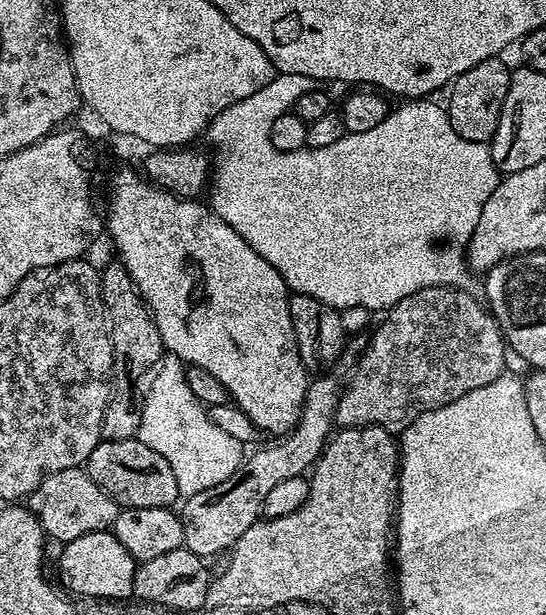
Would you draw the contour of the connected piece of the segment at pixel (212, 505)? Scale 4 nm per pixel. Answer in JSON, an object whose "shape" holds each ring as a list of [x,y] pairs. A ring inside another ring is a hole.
{"shape":[[[323,372],[308,381],[303,412],[299,415],[299,423],[290,434],[272,441],[275,442],[272,446],[260,445],[256,454],[248,453],[244,457],[233,476],[229,476],[229,480],[221,480],[221,484],[205,488],[205,492],[190,495],[182,503],[183,546],[186,549],[200,556],[219,554],[222,550],[230,551],[237,539],[252,524],[260,521],[266,494],[274,486],[281,484],[281,480],[302,478],[314,467],[332,437],[331,426],[336,425],[335,413],[341,393],[341,382],[333,375],[331,372]]]}

